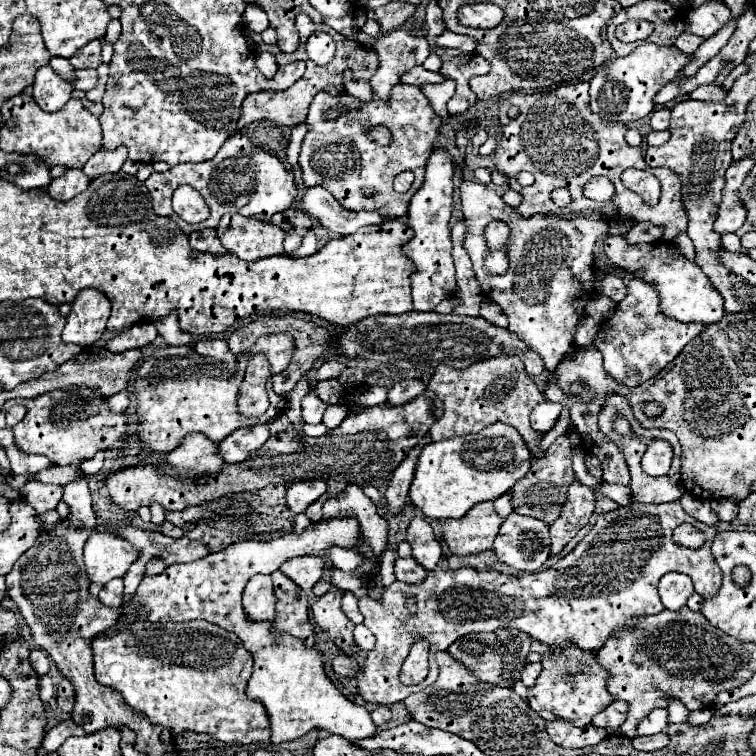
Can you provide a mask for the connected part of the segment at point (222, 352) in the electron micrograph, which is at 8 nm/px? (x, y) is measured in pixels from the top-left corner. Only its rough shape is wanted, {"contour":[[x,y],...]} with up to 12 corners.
{"contour":[[200,339],[194,349],[236,371],[236,355],[224,339]]}

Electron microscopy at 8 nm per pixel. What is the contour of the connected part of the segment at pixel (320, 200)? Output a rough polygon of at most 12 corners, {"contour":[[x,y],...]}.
{"contour":[[324,187],[302,189],[302,209],[342,237],[390,219],[346,211]]}

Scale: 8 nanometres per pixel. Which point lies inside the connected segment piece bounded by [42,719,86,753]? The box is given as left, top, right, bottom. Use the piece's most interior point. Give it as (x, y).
(57, 735)

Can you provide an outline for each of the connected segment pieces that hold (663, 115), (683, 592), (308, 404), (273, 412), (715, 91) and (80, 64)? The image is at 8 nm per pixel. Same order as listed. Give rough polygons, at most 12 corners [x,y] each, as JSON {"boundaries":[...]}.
{"boundaries":[[[670,109],[652,113],[650,125],[656,131],[670,129]],[[684,573],[660,579],[660,599],[666,609],[678,611],[694,593]],[[312,395],[302,399],[302,419],[320,423],[326,405]],[[272,383],[266,385],[270,407],[254,423],[266,423],[282,415],[286,397],[274,393]],[[700,85],[688,93],[690,99],[718,101],[726,95],[718,85]],[[92,41],[70,57],[74,69],[100,65],[100,41]]]}

